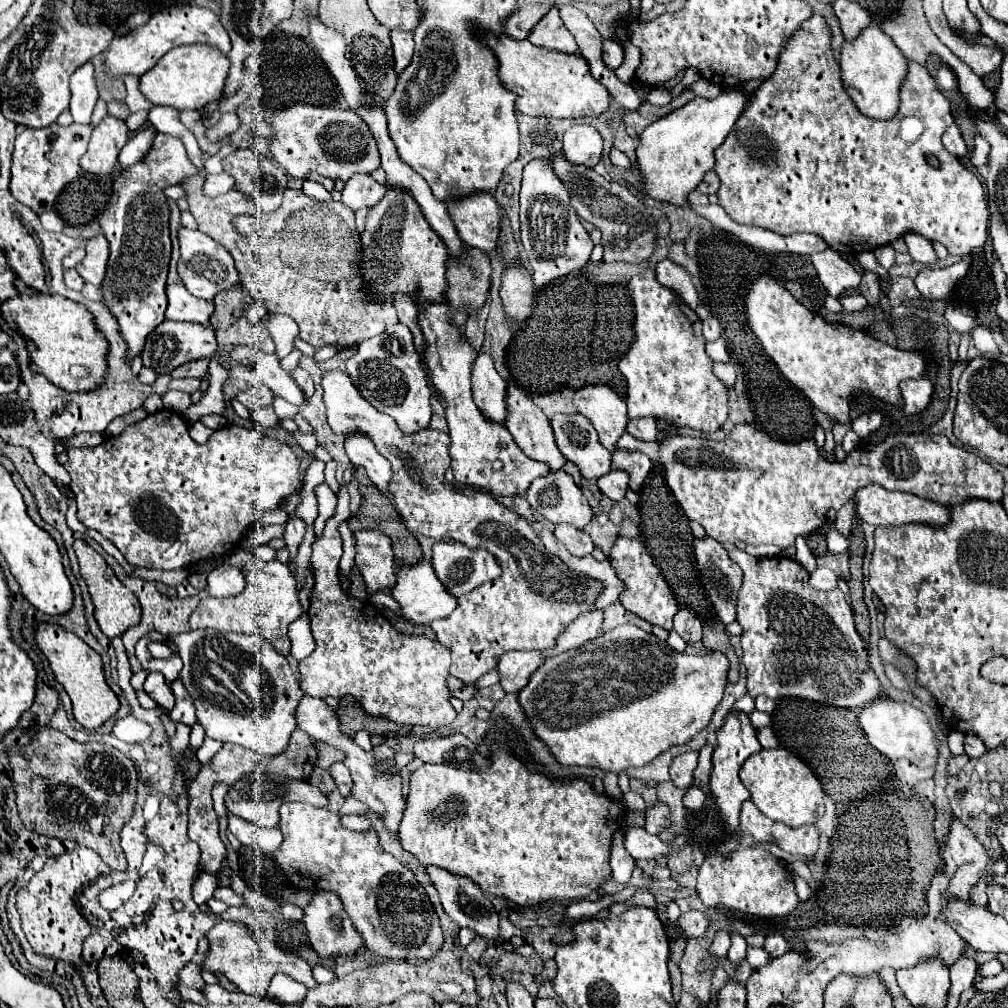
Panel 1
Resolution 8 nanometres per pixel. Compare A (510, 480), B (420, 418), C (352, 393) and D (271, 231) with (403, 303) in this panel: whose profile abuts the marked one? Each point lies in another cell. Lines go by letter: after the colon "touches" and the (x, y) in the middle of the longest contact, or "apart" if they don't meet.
A: touches (420, 330)
B: touches (412, 336)
C: apart
D: touches (395, 310)

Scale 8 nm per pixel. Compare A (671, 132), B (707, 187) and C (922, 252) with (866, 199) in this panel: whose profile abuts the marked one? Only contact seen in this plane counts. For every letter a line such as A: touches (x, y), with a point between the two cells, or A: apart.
A: touches (728, 135)
B: touches (718, 179)
C: touches (919, 234)

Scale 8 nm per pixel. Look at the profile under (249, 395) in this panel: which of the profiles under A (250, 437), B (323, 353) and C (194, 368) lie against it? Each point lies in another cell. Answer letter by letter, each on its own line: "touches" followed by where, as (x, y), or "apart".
A: apart
B: apart
C: apart

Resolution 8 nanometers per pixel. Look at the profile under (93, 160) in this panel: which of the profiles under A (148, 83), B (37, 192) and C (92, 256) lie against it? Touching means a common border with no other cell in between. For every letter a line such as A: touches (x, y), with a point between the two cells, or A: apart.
A: apart
B: touches (86, 148)
C: apart

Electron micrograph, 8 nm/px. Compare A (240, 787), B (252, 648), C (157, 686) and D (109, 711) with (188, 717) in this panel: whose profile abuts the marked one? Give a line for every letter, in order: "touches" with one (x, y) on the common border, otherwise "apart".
A: apart
B: touches (191, 697)
C: touches (174, 697)
D: apart

